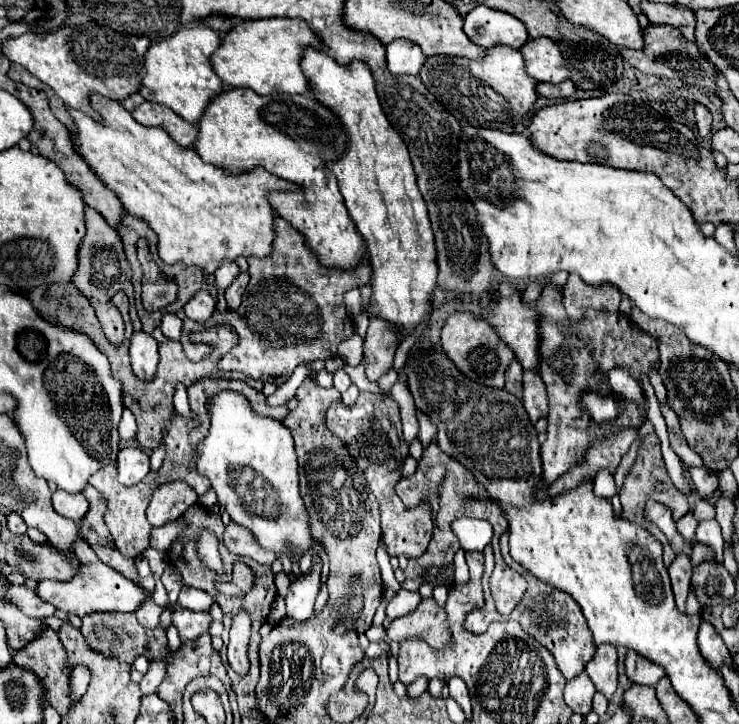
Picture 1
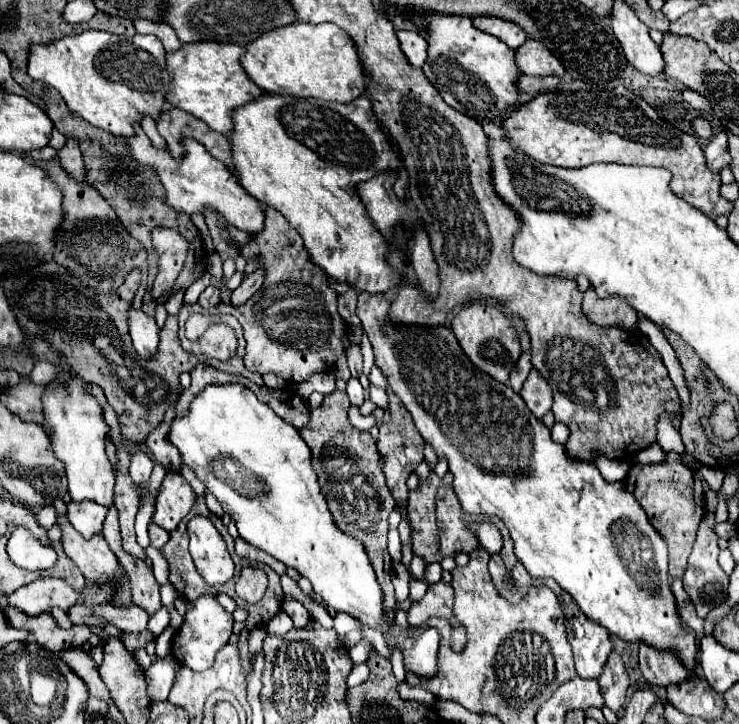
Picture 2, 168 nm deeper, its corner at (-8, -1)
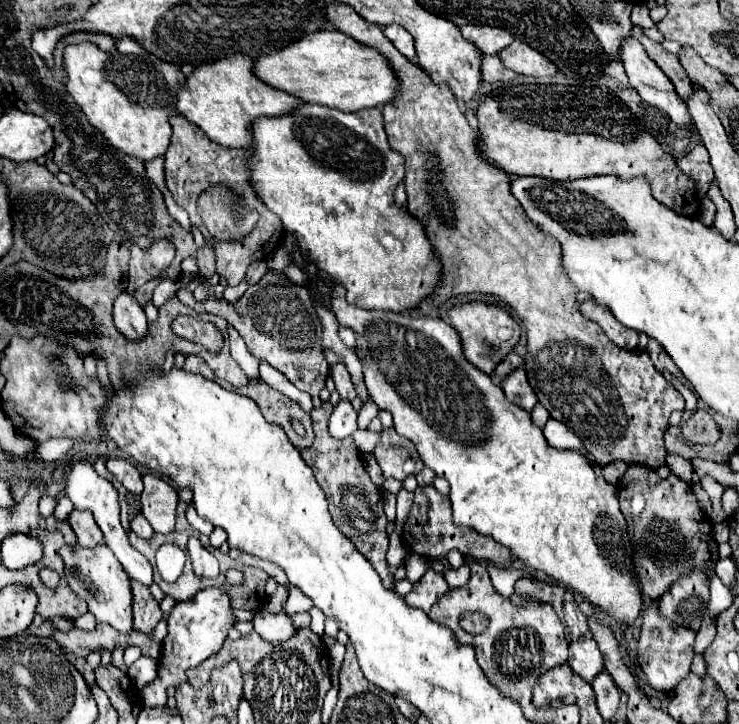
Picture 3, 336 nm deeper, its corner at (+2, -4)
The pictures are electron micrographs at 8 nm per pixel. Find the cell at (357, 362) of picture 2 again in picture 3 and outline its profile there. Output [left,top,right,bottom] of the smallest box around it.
[331,364,355,402]

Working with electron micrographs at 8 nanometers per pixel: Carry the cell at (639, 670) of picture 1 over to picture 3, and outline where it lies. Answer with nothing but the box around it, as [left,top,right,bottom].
[639,602,695,692]

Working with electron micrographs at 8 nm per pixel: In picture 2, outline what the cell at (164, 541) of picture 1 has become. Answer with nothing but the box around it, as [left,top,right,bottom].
[149,523,169,549]

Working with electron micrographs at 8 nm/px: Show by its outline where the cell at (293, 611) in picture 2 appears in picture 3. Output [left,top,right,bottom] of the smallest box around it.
[253,612,295,642]

